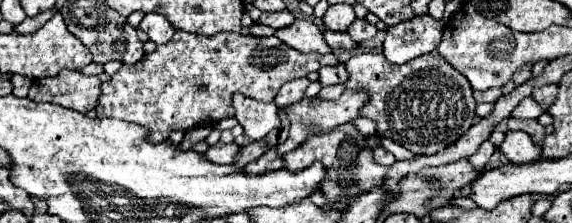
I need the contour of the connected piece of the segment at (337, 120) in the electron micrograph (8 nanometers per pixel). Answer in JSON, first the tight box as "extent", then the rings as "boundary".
{"extent":[278,92,368,156],"boundary":[[[344,92],[340,96],[340,100],[322,100],[322,98],[302,98],[290,106],[286,106],[286,116],[290,120],[290,136],[286,142],[278,144],[278,156],[284,156],[288,152],[292,152],[294,148],[298,148],[308,136],[314,136],[314,134],[324,134],[326,130],[332,130],[340,124],[346,124],[346,122],[352,122],[354,118],[358,118],[358,110],[364,106],[364,102],[368,100],[368,94],[366,92]]]}

